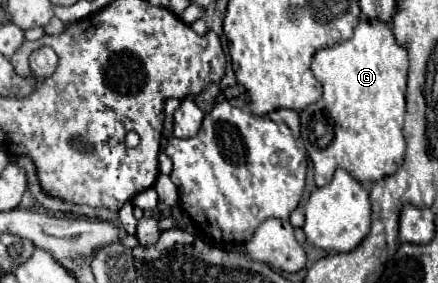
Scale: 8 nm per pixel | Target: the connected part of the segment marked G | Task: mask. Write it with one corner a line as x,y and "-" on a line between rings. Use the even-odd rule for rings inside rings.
361,17
349,41
319,49
313,55
311,69
323,85
323,97
301,111
301,139
315,165
317,187
327,185
337,167
347,169
363,183
391,175
405,155
401,129
407,85
407,49
397,43
391,25

